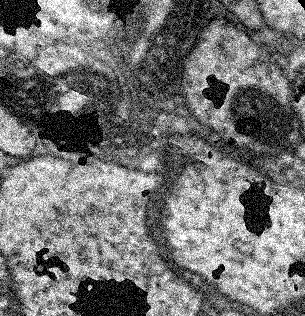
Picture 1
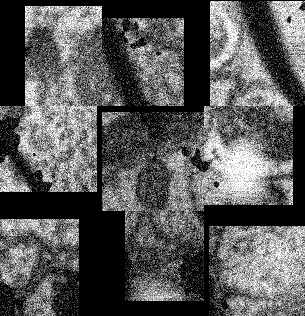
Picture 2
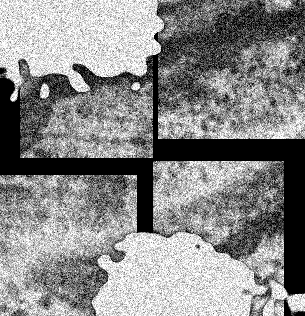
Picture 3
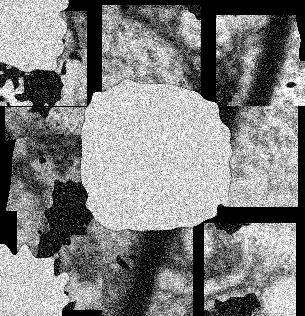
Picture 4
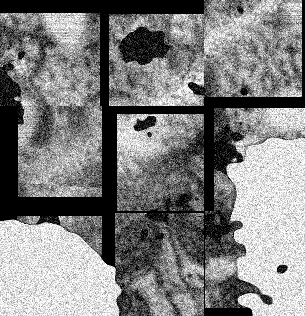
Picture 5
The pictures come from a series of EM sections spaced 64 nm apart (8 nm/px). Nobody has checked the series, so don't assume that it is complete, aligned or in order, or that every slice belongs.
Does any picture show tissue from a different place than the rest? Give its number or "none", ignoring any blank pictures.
3

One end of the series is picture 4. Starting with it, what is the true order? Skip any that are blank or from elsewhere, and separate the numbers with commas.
4, 2, 5, 1

